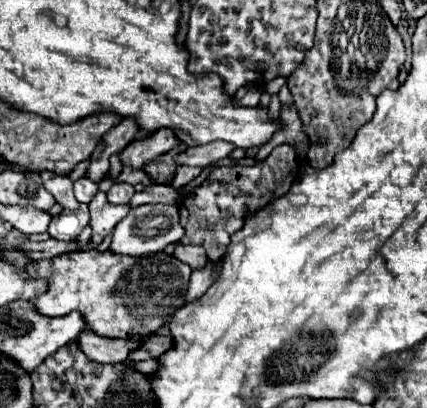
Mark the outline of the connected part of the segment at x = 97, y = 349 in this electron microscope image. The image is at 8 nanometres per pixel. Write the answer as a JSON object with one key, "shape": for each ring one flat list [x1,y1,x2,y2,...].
{"shape":[[82,332,78,346,96,362,126,362,128,354,138,350,148,336,132,336,130,340,98,340,94,332]]}

